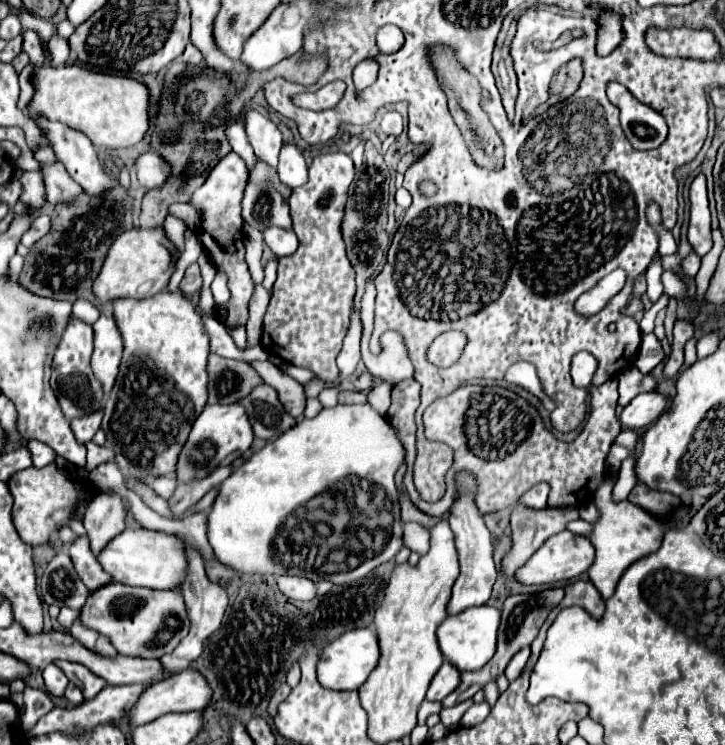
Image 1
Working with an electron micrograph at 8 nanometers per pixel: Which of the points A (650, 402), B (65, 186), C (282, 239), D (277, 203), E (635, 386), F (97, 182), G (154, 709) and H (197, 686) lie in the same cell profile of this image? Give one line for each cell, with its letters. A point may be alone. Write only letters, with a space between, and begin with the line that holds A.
A
B
C
D
E
F
G H

